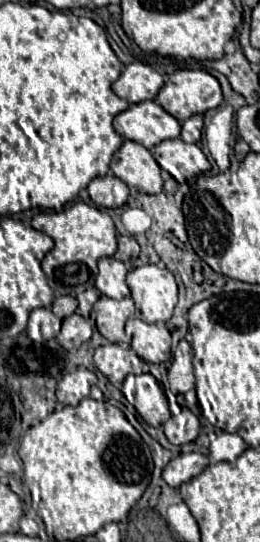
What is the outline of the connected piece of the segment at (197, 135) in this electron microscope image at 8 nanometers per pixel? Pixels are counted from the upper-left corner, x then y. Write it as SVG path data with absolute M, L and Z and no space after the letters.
M193 115L183 123L181 139L185 143L199 143L201 141L201 133L203 133L203 117L201 115Z

